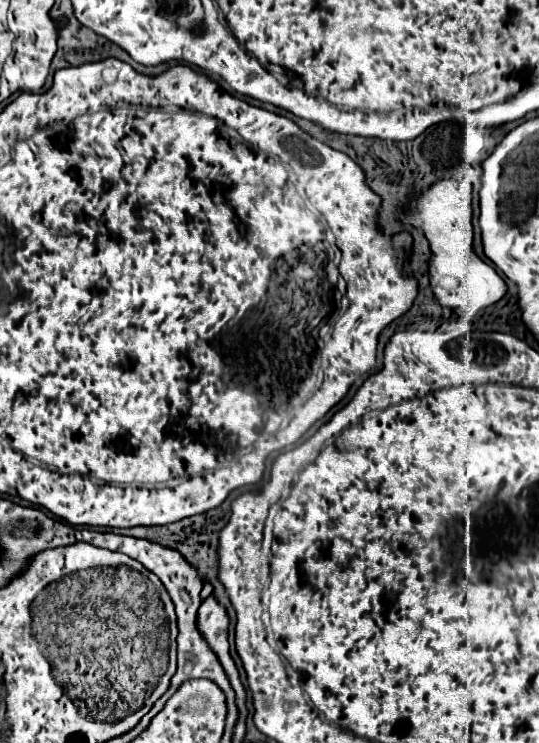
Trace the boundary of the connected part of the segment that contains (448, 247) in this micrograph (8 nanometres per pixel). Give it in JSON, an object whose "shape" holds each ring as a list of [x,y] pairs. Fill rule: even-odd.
{"shape":[[[438,181],[412,201],[412,209],[402,219],[420,227],[430,243],[434,255],[430,263],[430,285],[438,303],[452,309],[482,309],[506,293],[506,283],[472,251],[472,211],[458,195],[456,181]]]}

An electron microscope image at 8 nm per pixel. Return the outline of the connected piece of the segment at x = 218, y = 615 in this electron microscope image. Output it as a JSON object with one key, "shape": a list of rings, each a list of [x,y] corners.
{"shape":[[[208,595],[202,601],[202,607],[198,609],[198,629],[202,629],[202,635],[206,637],[206,641],[210,641],[210,647],[214,649],[214,653],[218,653],[218,657],[222,657],[222,665],[224,665],[226,673],[230,673],[230,683],[234,685],[234,691],[236,691],[236,705],[238,705],[240,713],[248,717],[248,707],[246,707],[248,693],[240,681],[236,663],[230,657],[228,625],[230,625],[228,611],[224,609],[224,605],[220,605],[216,601],[214,595]]]}

